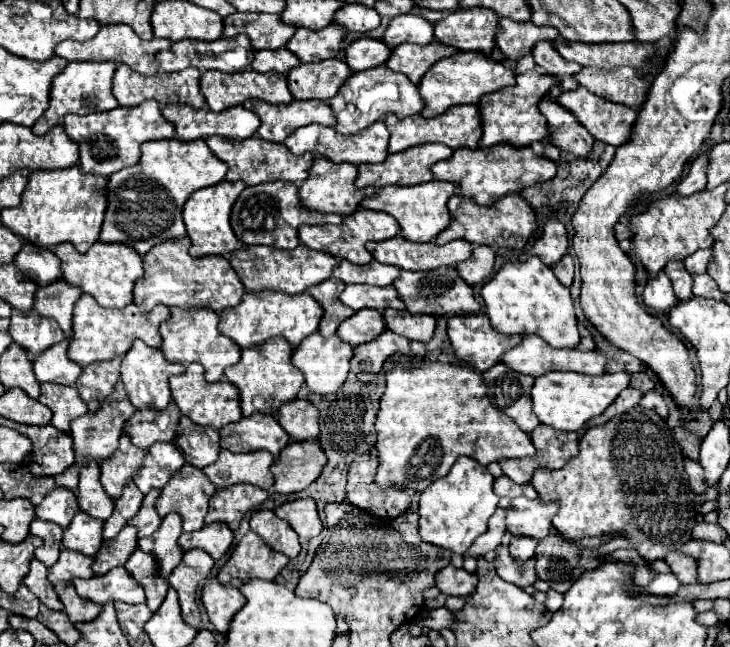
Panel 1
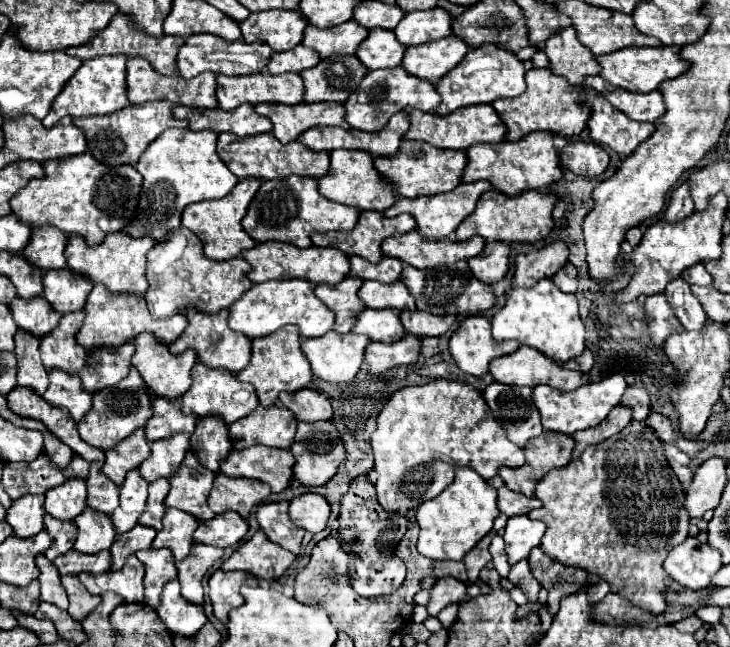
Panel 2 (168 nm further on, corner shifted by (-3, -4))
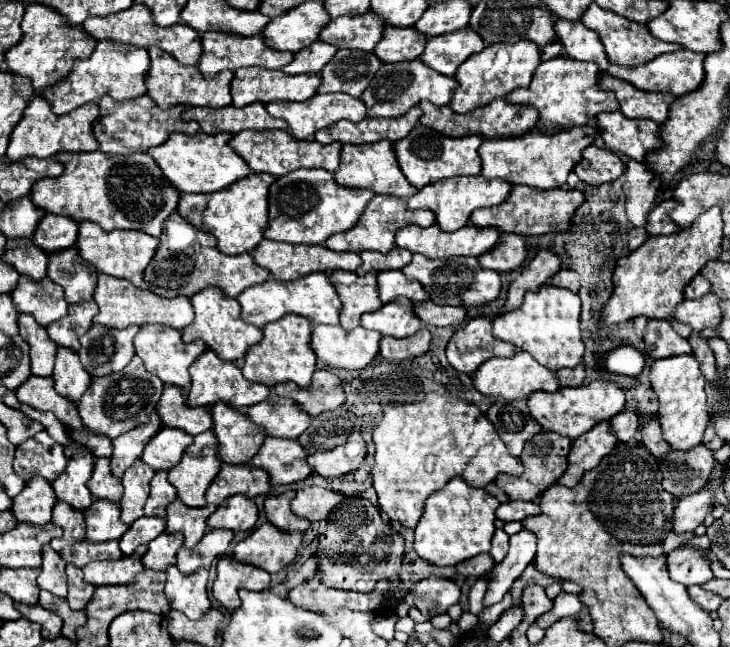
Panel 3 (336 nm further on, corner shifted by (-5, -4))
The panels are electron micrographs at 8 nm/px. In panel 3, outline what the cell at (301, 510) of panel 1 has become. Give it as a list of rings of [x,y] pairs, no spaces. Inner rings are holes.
[[[310,486],[310,488],[302,488],[296,492],[296,498],[292,500],[292,510],[298,516],[308,518],[310,522],[320,522],[334,510],[334,506],[342,498],[344,498],[342,492],[326,490],[320,486]]]

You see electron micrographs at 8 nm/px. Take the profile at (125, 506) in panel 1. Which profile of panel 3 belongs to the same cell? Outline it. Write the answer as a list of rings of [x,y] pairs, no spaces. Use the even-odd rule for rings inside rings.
[[[136,460],[136,464],[132,464],[132,468],[124,472],[122,476],[124,496],[120,500],[120,510],[122,510],[122,520],[126,524],[132,524],[134,520],[144,516],[144,504],[148,498],[152,476],[154,470],[148,464],[144,464],[144,460]]]

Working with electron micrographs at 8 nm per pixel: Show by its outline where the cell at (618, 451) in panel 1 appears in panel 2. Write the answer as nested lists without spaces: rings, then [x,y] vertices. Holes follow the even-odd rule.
[[[630,422],[618,436],[610,436],[608,440],[604,440],[604,442],[600,442],[600,444],[588,446],[588,448],[582,452],[582,456],[580,456],[578,460],[572,460],[568,466],[564,466],[564,468],[560,468],[560,470],[548,472],[548,474],[536,484],[534,496],[542,502],[542,508],[532,510],[528,516],[530,516],[530,518],[538,518],[538,520],[546,522],[546,526],[548,526],[548,530],[546,530],[546,534],[544,534],[544,538],[542,538],[542,544],[540,544],[542,550],[544,550],[546,554],[550,554],[550,556],[552,556],[554,560],[558,560],[558,562],[564,562],[564,564],[570,564],[570,566],[578,566],[578,568],[586,568],[588,572],[598,574],[602,580],[610,582],[610,586],[612,586],[614,592],[622,594],[624,598],[628,598],[632,604],[636,604],[636,606],[640,606],[640,608],[646,608],[646,610],[654,612],[654,614],[664,612],[664,608],[666,608],[664,596],[666,596],[666,592],[670,590],[670,582],[672,582],[672,580],[670,580],[670,576],[664,572],[662,562],[664,562],[664,558],[668,556],[668,552],[670,552],[672,548],[676,548],[678,544],[682,544],[682,540],[688,538],[690,516],[688,516],[688,512],[686,512],[686,508],[684,508],[686,494],[684,494],[684,490],[682,490],[680,480],[678,480],[676,474],[670,470],[670,464],[668,464],[666,454],[664,454],[664,450],[662,450],[662,440],[656,436],[656,432],[654,432],[648,424],[644,424],[644,422]]]

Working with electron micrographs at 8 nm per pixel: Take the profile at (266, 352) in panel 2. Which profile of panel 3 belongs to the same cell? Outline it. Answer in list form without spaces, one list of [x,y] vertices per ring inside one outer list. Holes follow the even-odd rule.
[[[284,316],[284,320],[276,320],[276,324],[264,326],[264,338],[248,348],[244,358],[244,376],[250,382],[260,382],[266,386],[276,386],[280,382],[296,382],[306,388],[316,370],[316,354],[310,346],[310,330],[312,322],[304,320],[304,316]]]

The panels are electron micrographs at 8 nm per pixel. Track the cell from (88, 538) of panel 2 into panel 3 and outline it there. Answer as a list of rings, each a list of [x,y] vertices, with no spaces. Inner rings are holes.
[[[94,500],[90,508],[84,510],[84,518],[88,542],[120,540],[120,536],[128,530],[128,524],[120,520],[118,504],[112,504],[110,500]]]

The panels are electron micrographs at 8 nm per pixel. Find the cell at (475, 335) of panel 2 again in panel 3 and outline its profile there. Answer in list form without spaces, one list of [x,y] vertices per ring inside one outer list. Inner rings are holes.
[[[484,316],[472,318],[466,326],[458,328],[448,342],[446,356],[452,368],[464,374],[474,374],[476,368],[494,356],[512,356],[516,348],[492,336],[492,322]]]

